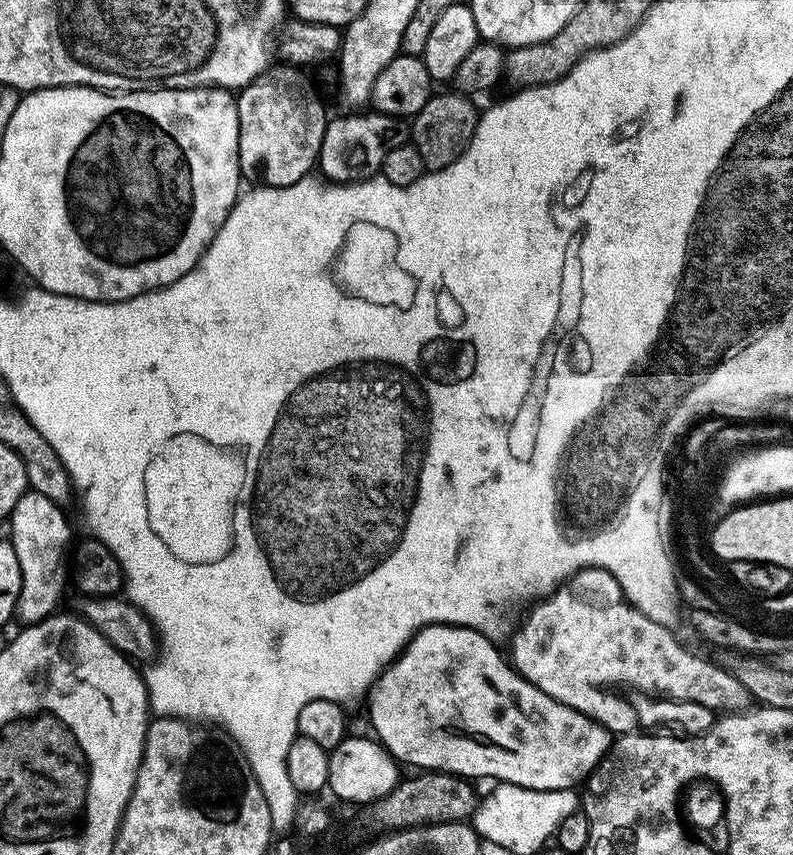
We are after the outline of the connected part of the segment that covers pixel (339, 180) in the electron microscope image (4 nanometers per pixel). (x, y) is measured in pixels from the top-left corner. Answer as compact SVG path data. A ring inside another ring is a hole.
M383 114L348 115L352 116L340 116L337 120L336 117L329 119L328 129L324 132L320 147L318 164L321 169L324 167L324 176L328 179L325 181L336 184L359 182L375 177L381 171L384 163L385 149L395 148L398 143L398 137L394 133L388 132L389 117ZM364 140L368 140L365 148Z

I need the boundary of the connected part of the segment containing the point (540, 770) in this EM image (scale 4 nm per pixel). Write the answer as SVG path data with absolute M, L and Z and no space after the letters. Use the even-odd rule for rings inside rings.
M429 624L427 628L420 629L407 644L404 645L399 656L394 661L394 666L385 668L373 680L366 692L368 698L368 716L372 719L372 728L375 739L387 748L392 759L401 765L413 764L416 770L431 770L434 772L451 772L454 776L477 778L476 776L497 776L500 782L511 782L523 788L534 790L562 790L563 788L575 789L576 783L587 781L592 775L597 764L608 754L610 747L610 733L601 724L596 724L581 712L575 712L570 706L559 704L550 699L542 690L538 690L529 680L525 680L507 659L500 657L500 652L495 648L493 641L481 632L472 628L462 628L459 624Z

